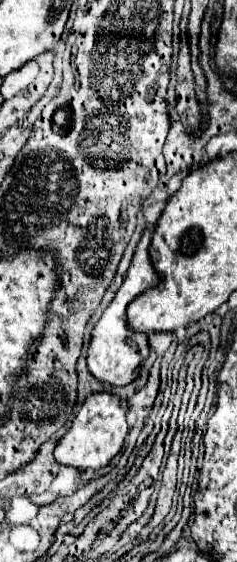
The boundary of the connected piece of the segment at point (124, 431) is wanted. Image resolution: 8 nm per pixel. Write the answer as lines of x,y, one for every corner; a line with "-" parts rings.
109,391
91,393
81,405
79,413
73,419
71,429
63,435
63,439
55,447
55,459
63,465
71,465
75,469
101,469
105,467
123,447
125,437
129,435
127,409
121,405
121,399

